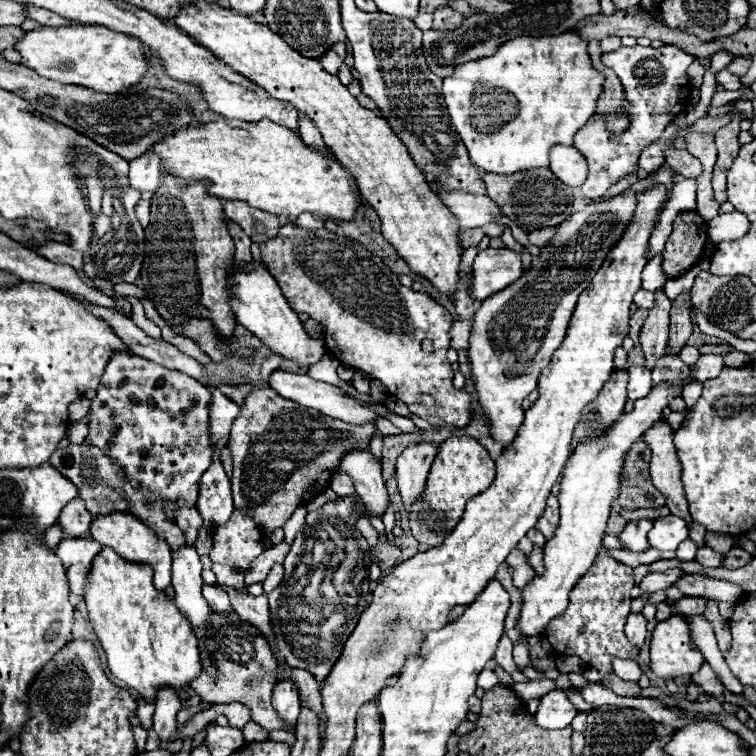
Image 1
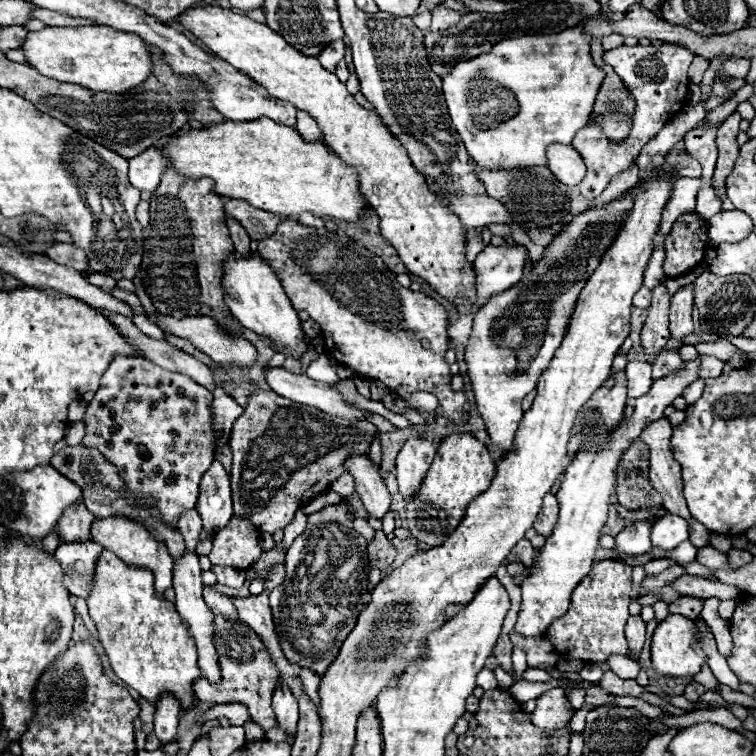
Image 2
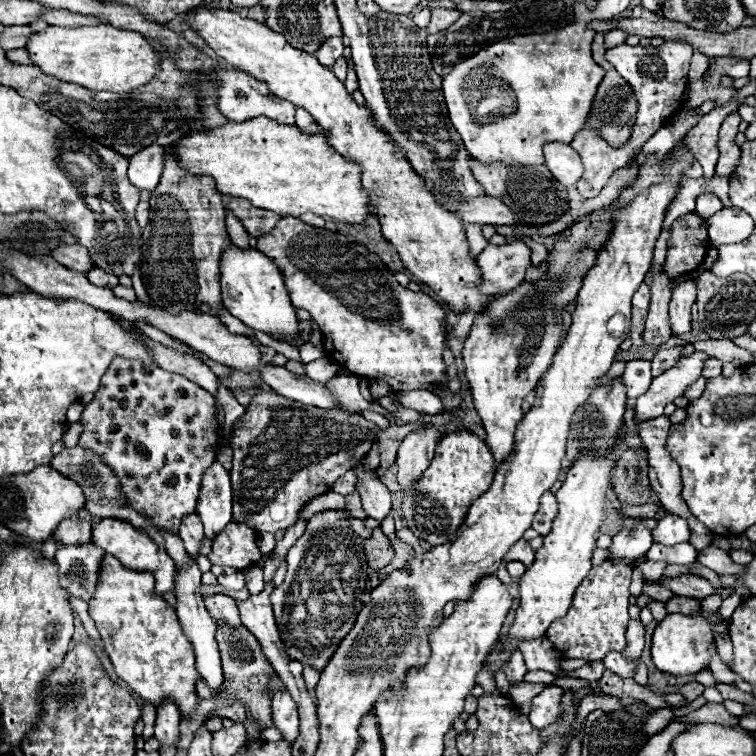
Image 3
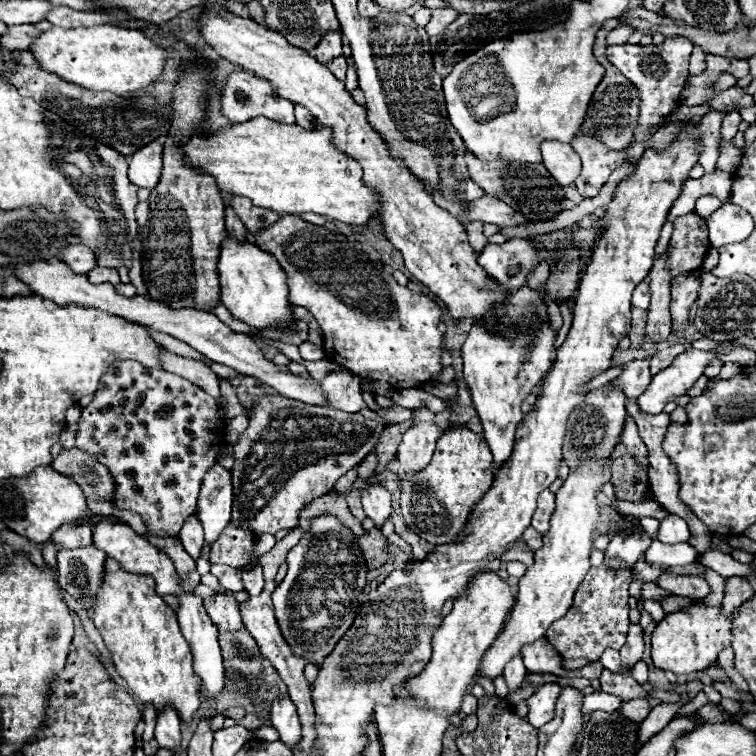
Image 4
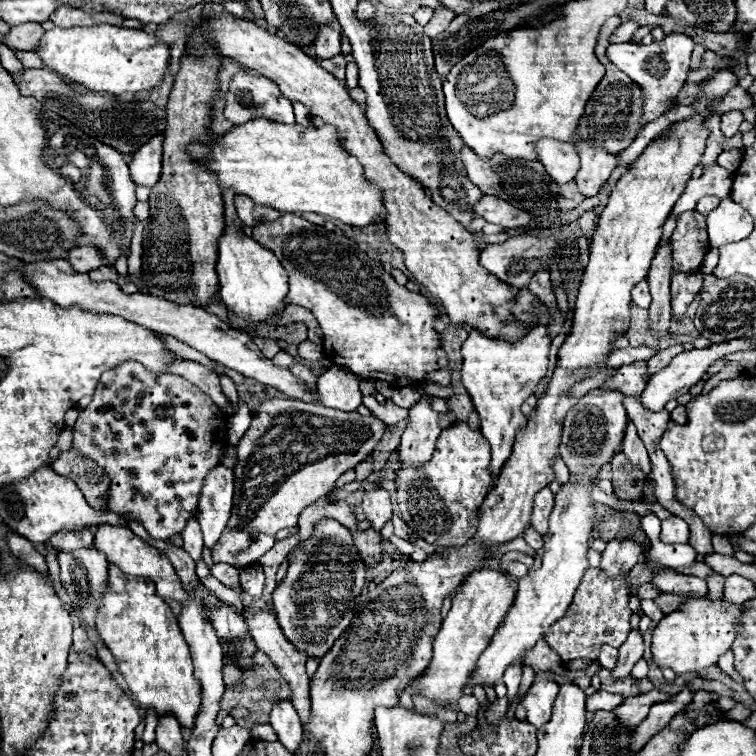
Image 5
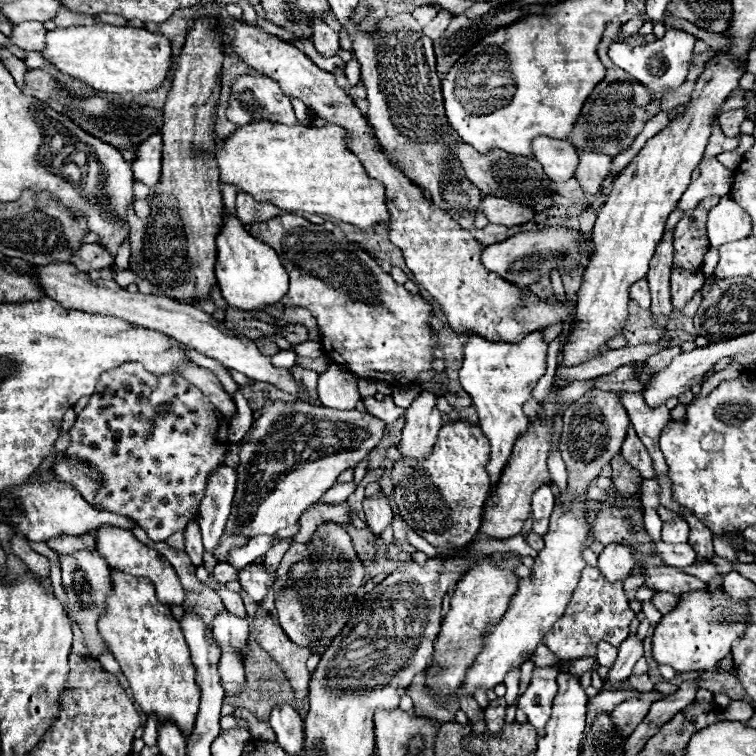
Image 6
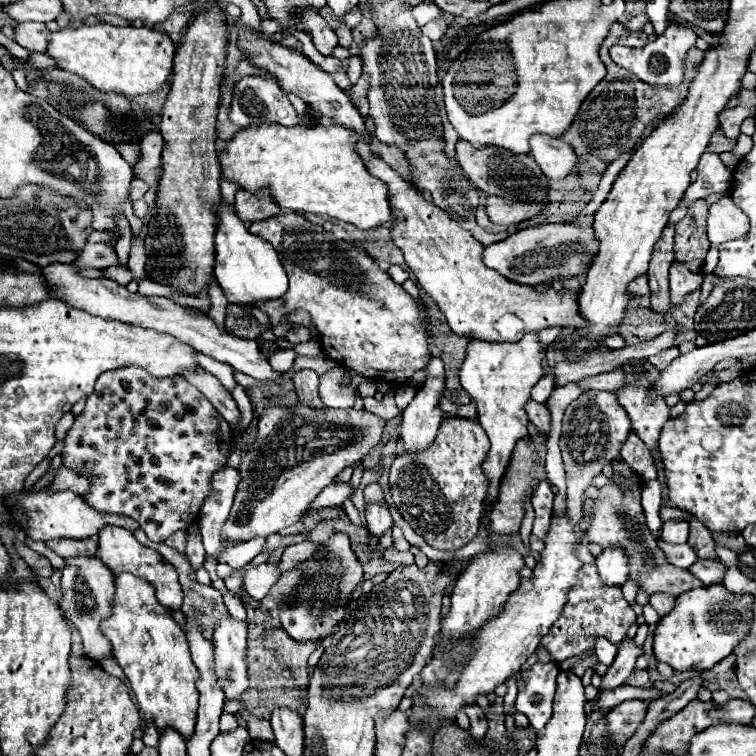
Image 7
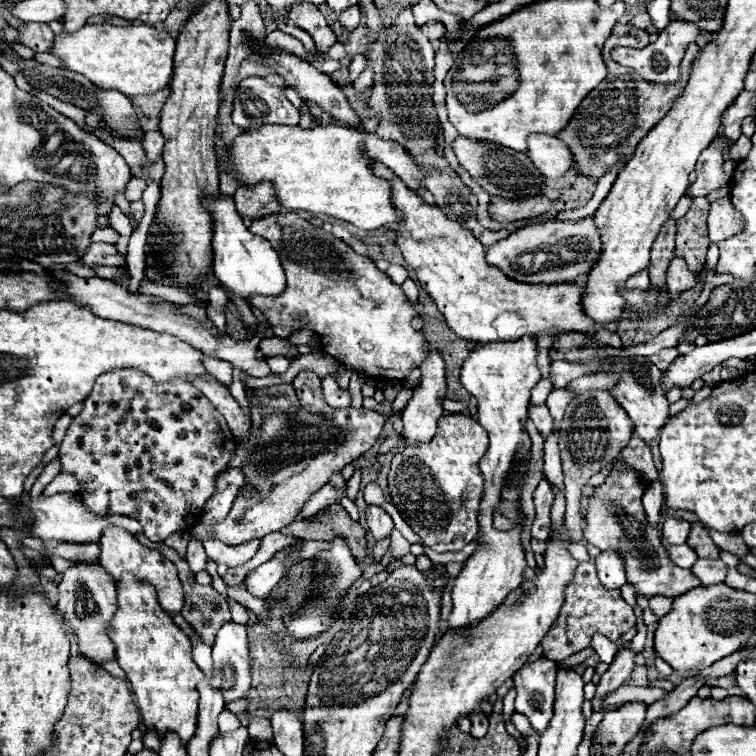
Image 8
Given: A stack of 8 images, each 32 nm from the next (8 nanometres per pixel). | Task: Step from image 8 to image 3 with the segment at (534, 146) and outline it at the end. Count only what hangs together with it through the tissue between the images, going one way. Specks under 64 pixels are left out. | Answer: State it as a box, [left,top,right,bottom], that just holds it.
[542,142,584,188]

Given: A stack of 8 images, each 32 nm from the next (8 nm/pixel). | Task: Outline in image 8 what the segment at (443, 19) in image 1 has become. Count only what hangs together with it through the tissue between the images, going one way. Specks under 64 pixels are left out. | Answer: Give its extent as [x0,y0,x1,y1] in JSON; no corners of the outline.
[420,20,446,40]

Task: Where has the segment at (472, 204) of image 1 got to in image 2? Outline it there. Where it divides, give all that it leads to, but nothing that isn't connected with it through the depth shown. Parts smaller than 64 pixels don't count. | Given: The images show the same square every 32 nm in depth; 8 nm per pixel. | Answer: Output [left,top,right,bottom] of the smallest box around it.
[450,196,512,226]

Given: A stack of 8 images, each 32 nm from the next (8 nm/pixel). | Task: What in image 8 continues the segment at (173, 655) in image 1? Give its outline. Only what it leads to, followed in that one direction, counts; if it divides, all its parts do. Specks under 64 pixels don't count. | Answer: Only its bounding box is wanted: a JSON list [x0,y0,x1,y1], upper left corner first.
[108,574,204,744]

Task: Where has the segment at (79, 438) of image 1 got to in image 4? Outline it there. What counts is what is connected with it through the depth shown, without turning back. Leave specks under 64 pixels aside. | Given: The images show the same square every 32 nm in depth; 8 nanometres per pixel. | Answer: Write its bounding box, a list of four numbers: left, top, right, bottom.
[59,425,78,449]

